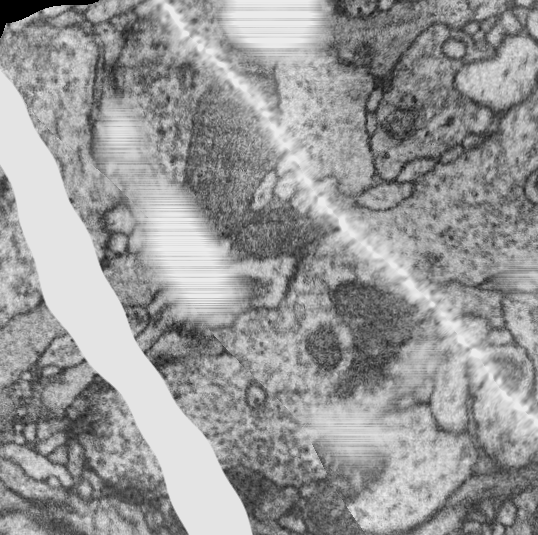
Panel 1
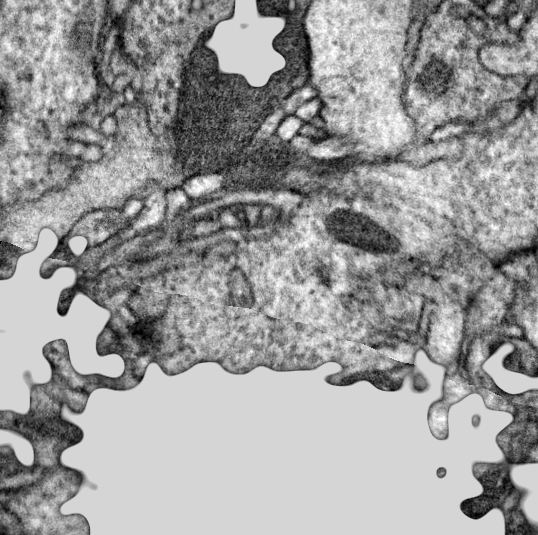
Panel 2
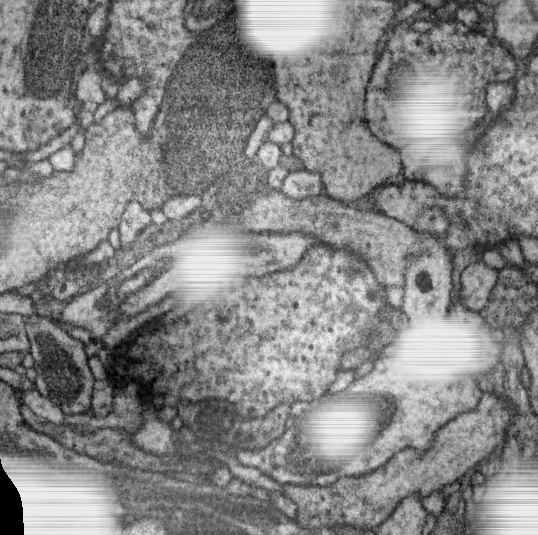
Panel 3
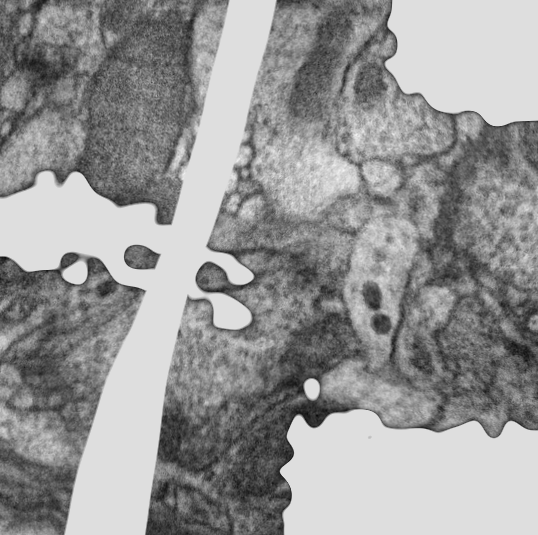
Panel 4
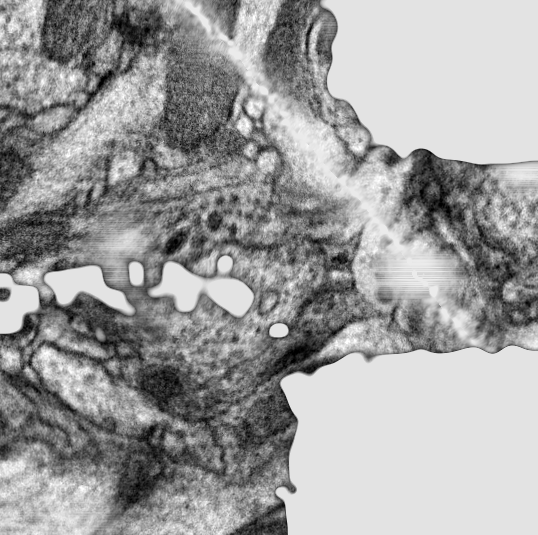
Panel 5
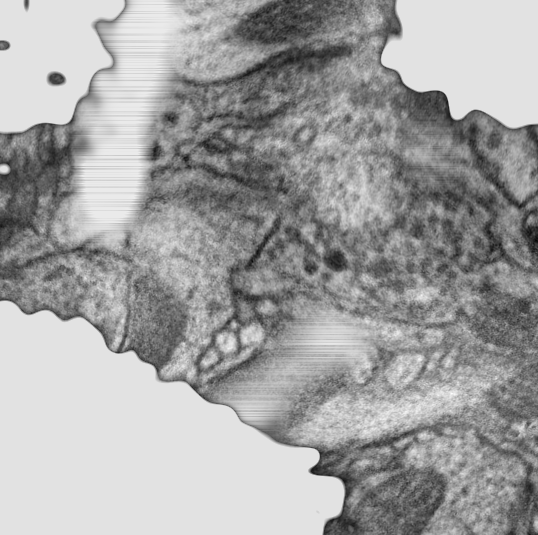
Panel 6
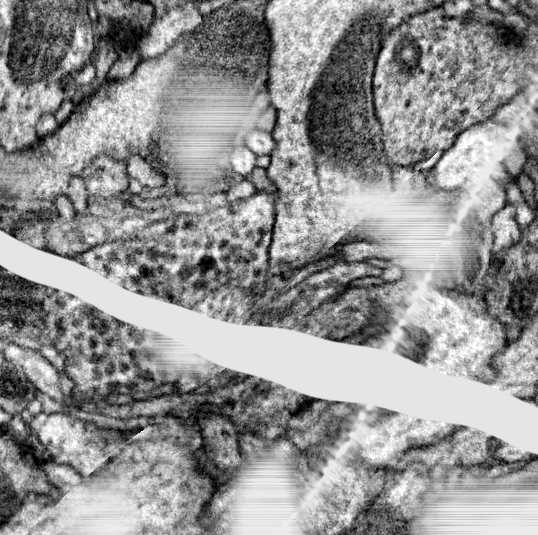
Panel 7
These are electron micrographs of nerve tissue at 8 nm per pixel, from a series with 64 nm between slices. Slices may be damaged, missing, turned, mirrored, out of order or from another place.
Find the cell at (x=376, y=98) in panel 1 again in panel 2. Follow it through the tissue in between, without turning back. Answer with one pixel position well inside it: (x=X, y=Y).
(x=414, y=32)

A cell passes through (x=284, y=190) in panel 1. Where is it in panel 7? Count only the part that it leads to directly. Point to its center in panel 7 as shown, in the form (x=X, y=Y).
(x=243, y=158)

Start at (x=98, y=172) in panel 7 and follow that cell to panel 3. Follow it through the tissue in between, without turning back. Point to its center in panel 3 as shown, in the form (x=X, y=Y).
(x=134, y=220)

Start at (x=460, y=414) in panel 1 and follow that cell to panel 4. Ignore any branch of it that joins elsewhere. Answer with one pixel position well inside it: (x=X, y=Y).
(x=373, y=291)

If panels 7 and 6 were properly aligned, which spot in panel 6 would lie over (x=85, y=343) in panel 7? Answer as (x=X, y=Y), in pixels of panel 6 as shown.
(x=464, y=260)

